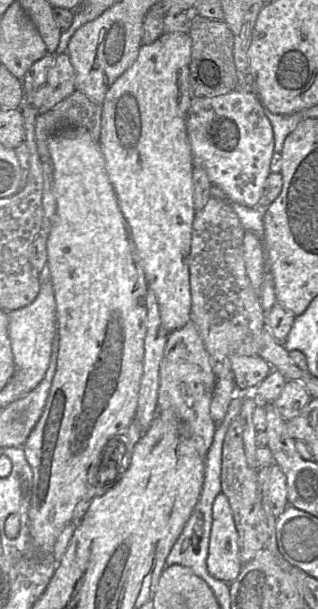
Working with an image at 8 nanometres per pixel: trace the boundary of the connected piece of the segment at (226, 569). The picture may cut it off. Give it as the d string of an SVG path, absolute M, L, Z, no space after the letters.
M221 492L213 503L207 569L212 577L231 583L237 579L242 566L233 513L227 497Z

